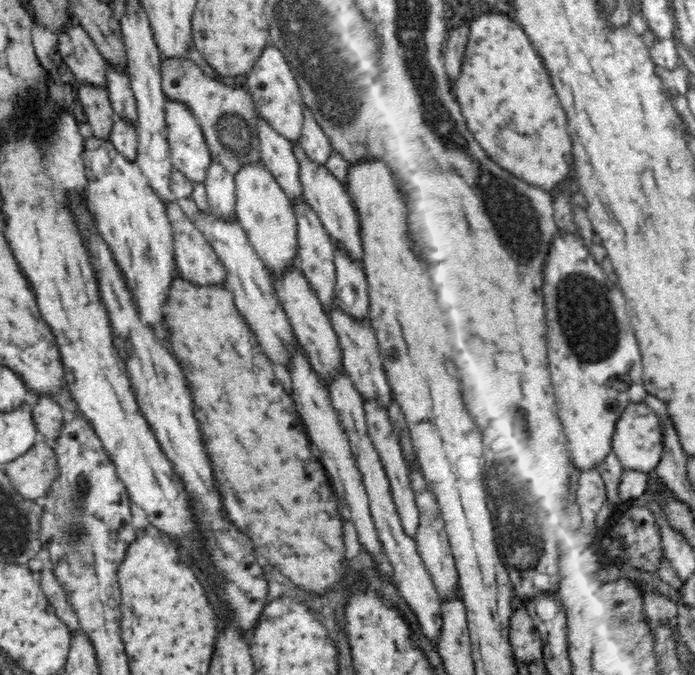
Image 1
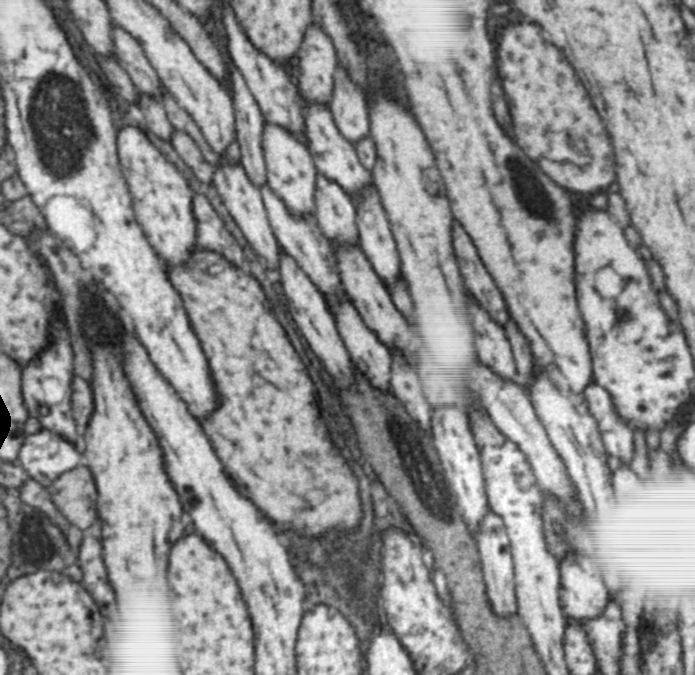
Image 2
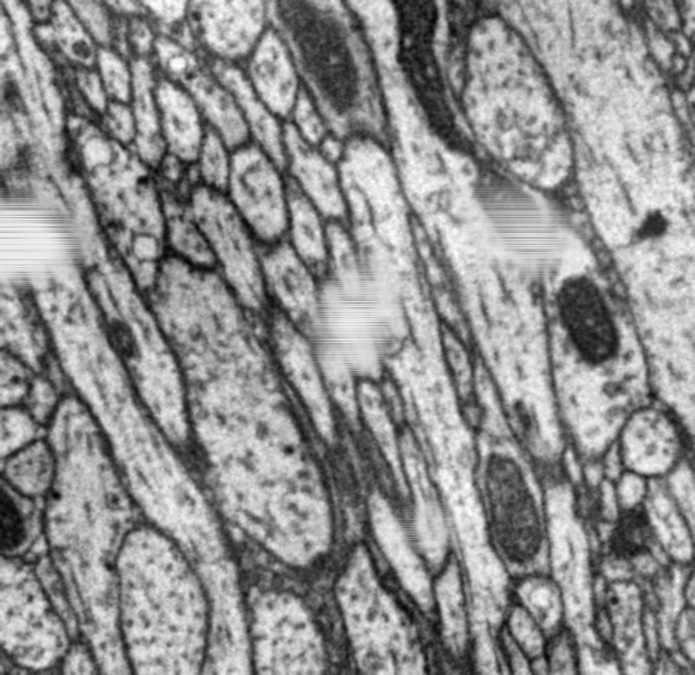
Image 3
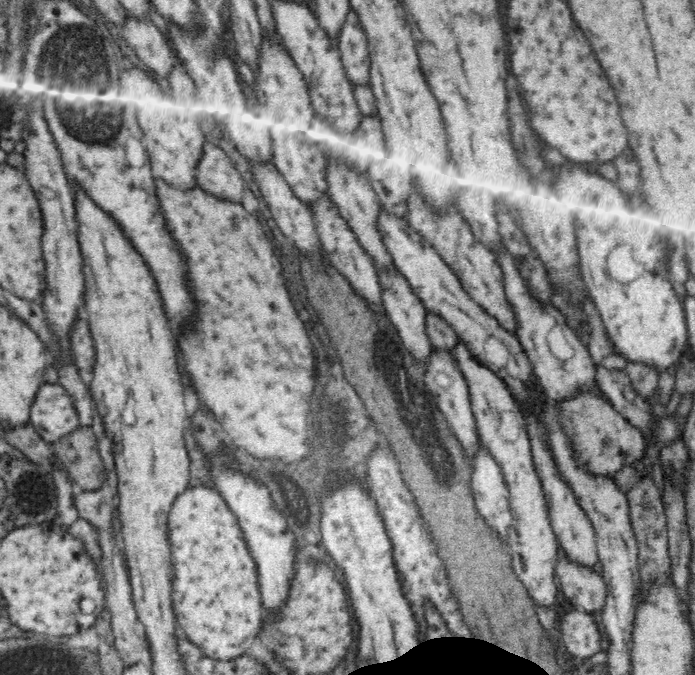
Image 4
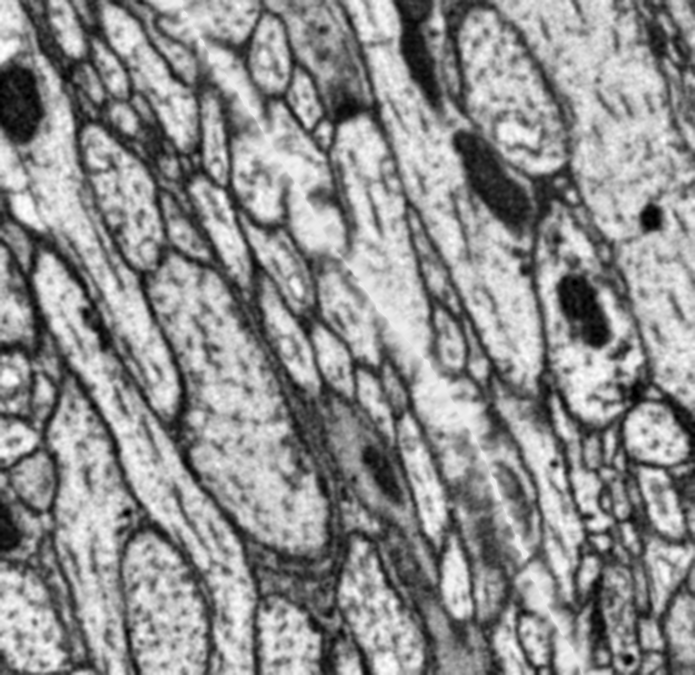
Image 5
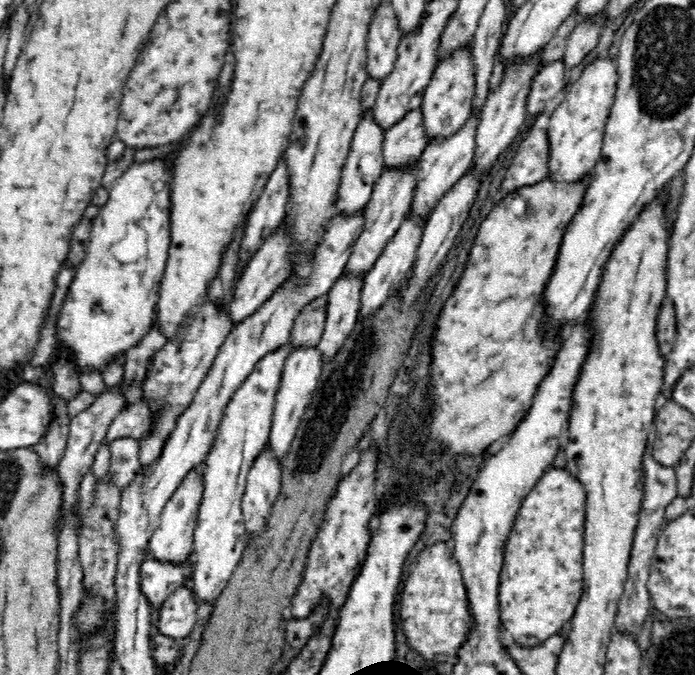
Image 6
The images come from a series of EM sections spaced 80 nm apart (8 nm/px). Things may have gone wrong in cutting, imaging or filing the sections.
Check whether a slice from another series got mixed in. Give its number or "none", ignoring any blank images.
none

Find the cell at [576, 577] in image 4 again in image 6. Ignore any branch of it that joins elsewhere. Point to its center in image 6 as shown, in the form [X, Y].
[159, 578]

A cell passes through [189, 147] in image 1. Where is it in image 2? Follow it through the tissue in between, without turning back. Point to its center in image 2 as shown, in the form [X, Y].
[206, 98]

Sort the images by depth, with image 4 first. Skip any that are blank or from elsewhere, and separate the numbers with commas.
4, 6, 2, 5, 3, 1

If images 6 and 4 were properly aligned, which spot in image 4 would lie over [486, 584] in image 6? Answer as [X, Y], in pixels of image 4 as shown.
[267, 605]

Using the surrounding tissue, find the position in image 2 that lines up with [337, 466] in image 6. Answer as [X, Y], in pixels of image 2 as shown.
[414, 516]

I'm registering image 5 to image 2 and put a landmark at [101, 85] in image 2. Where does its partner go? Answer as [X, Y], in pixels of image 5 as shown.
[63, 72]

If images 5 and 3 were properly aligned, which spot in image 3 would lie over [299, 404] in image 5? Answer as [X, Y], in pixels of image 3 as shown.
[295, 398]

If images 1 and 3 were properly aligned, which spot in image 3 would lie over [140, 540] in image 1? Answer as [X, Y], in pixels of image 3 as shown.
[137, 533]

